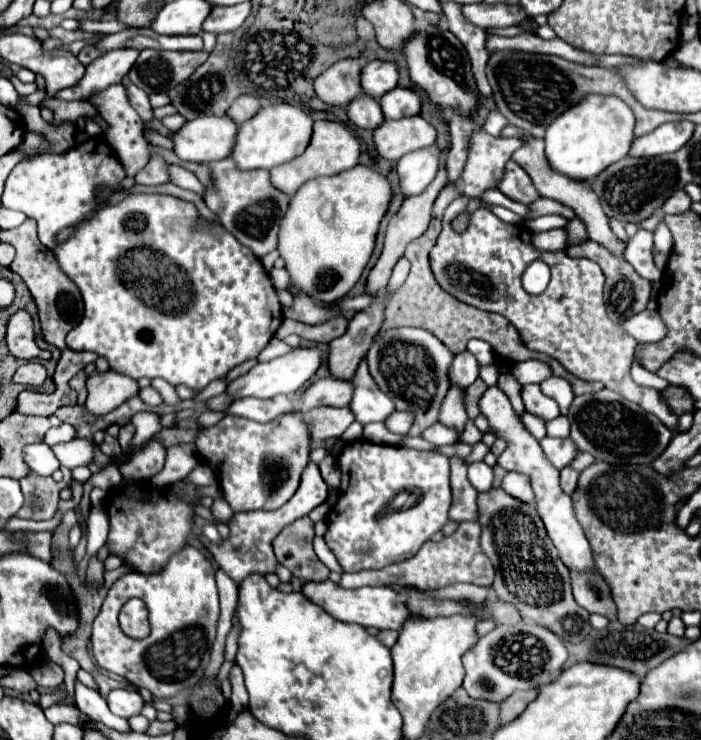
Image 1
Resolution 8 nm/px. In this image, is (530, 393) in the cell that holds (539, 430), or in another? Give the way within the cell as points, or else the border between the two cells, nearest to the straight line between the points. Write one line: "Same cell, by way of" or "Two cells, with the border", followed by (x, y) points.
Two cells, with the border (525, 412), (531, 413), (532, 415), (537, 415), (540, 419), (542, 419), (542, 421), (545, 421), (546, 423)

